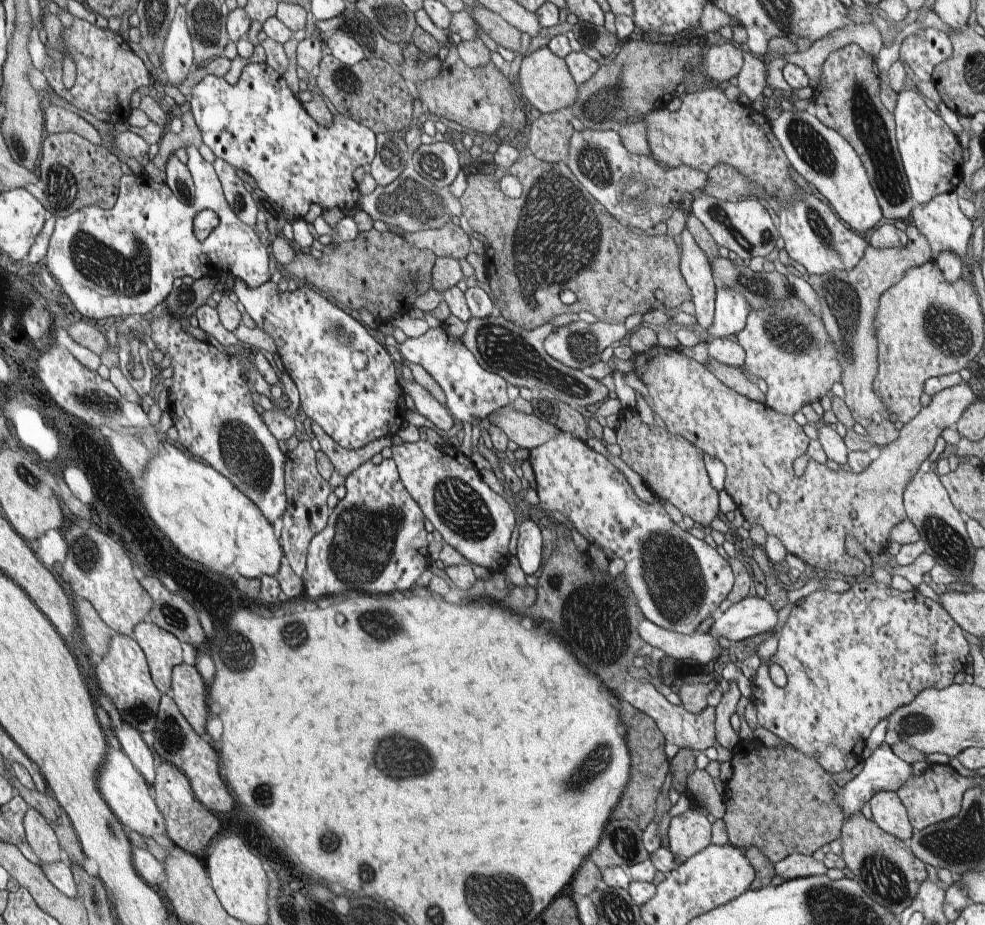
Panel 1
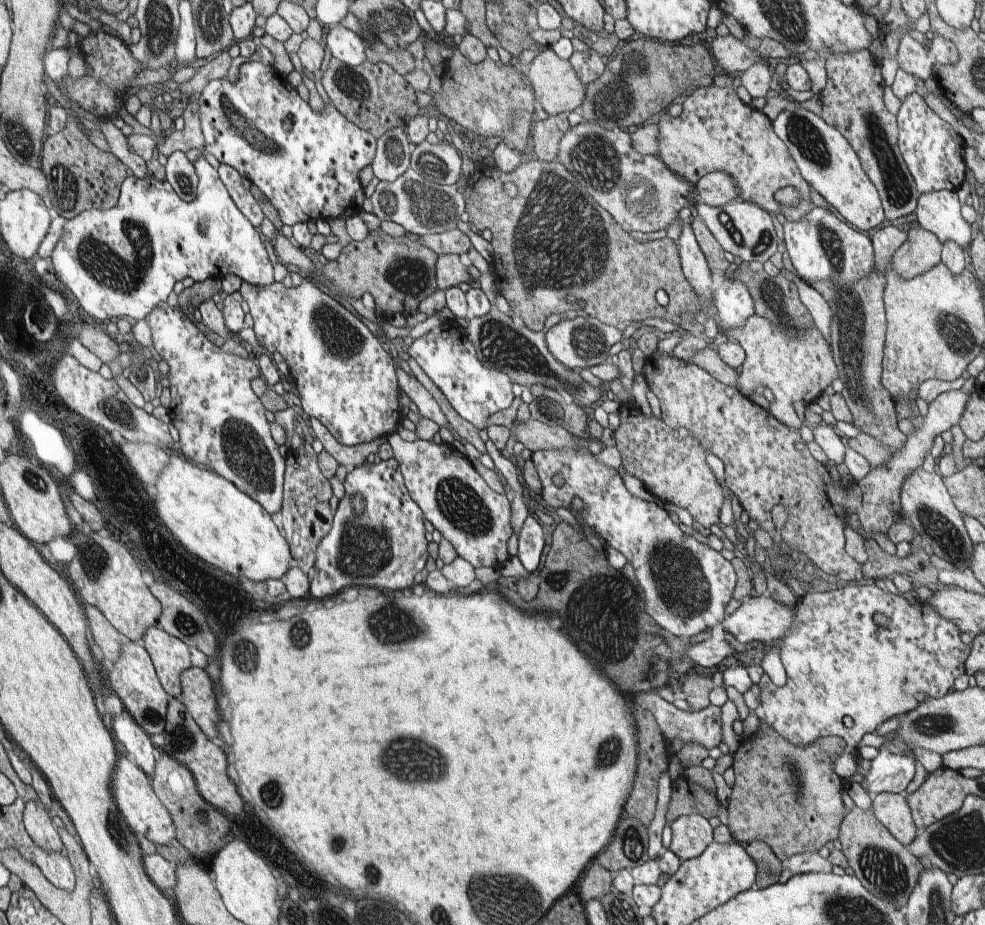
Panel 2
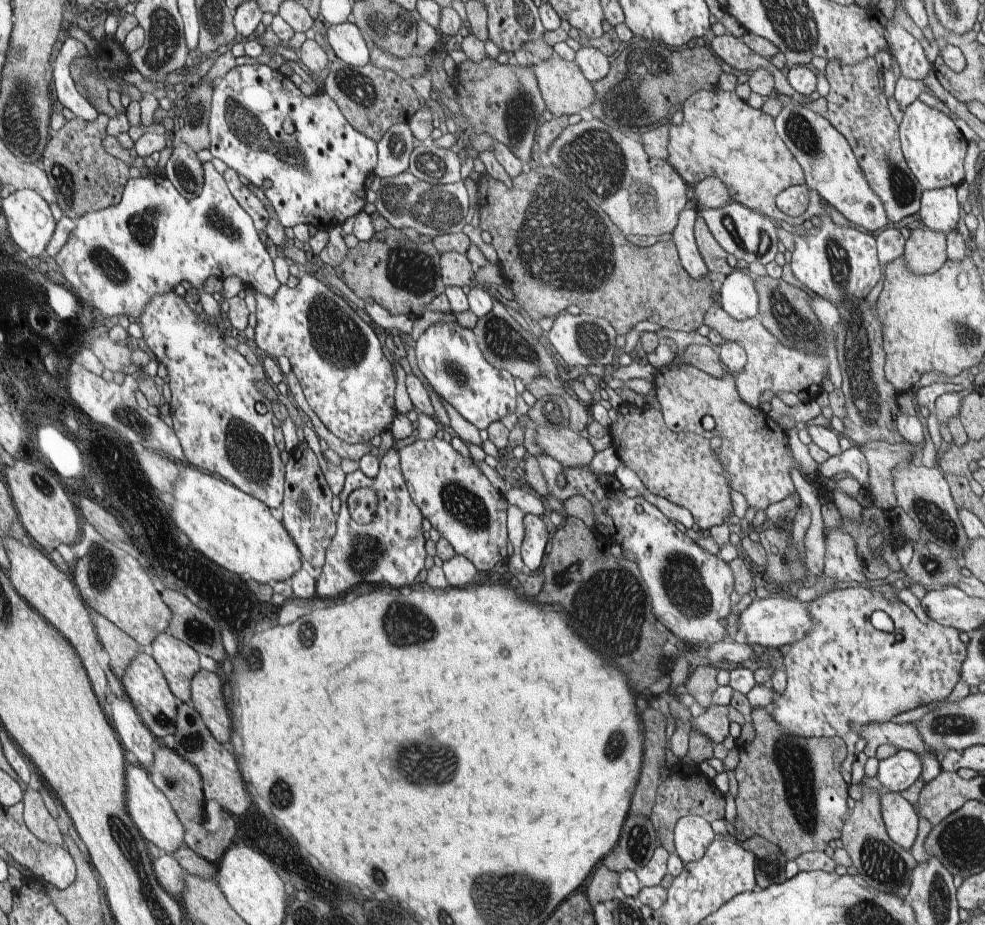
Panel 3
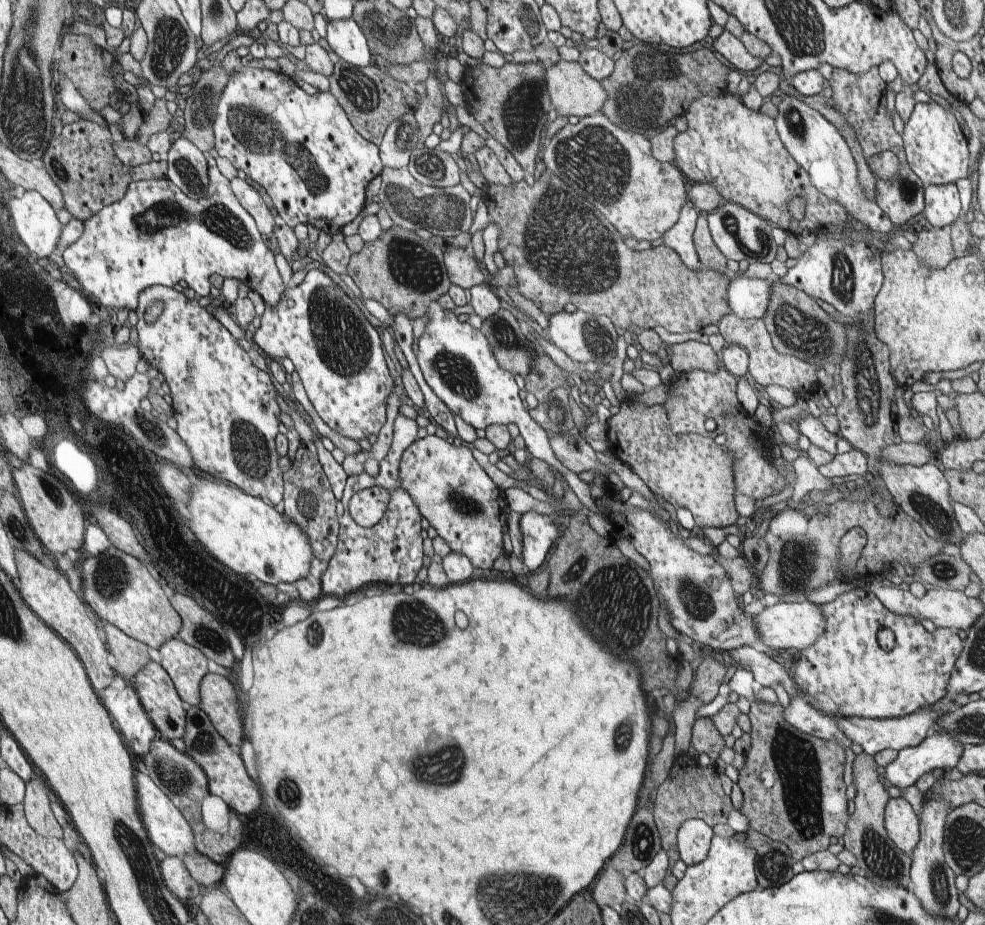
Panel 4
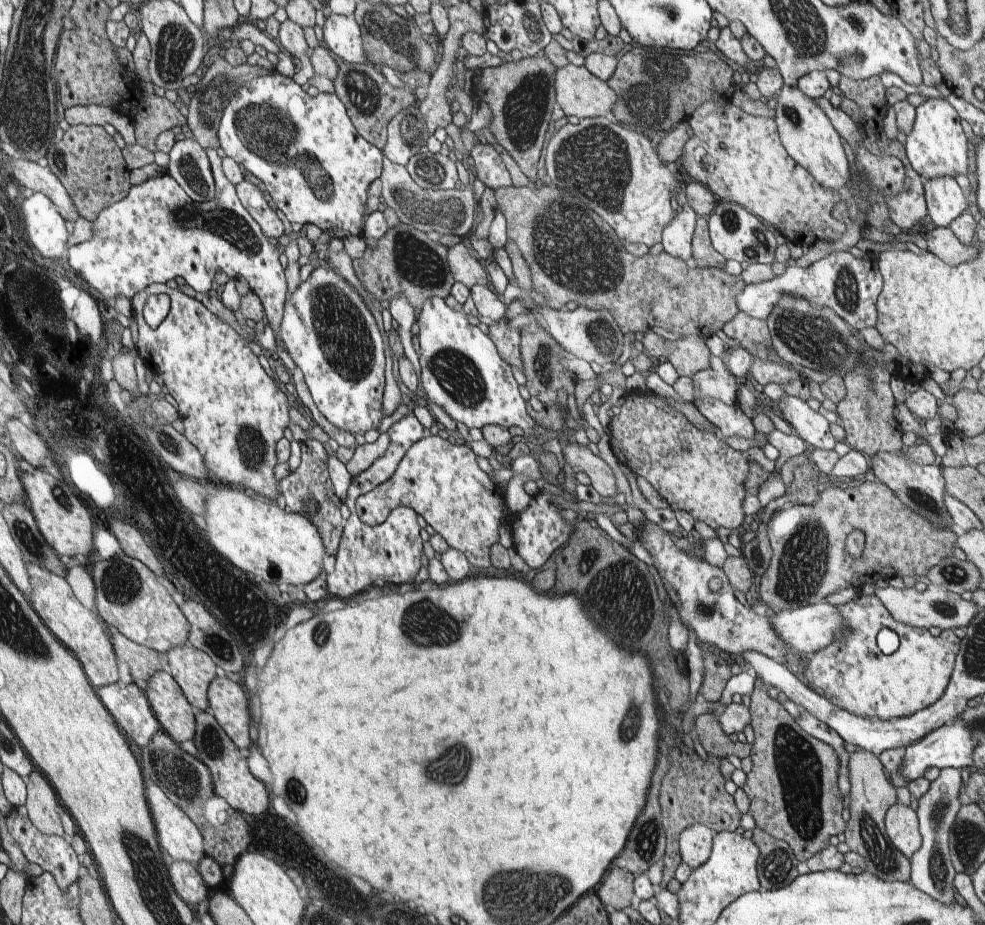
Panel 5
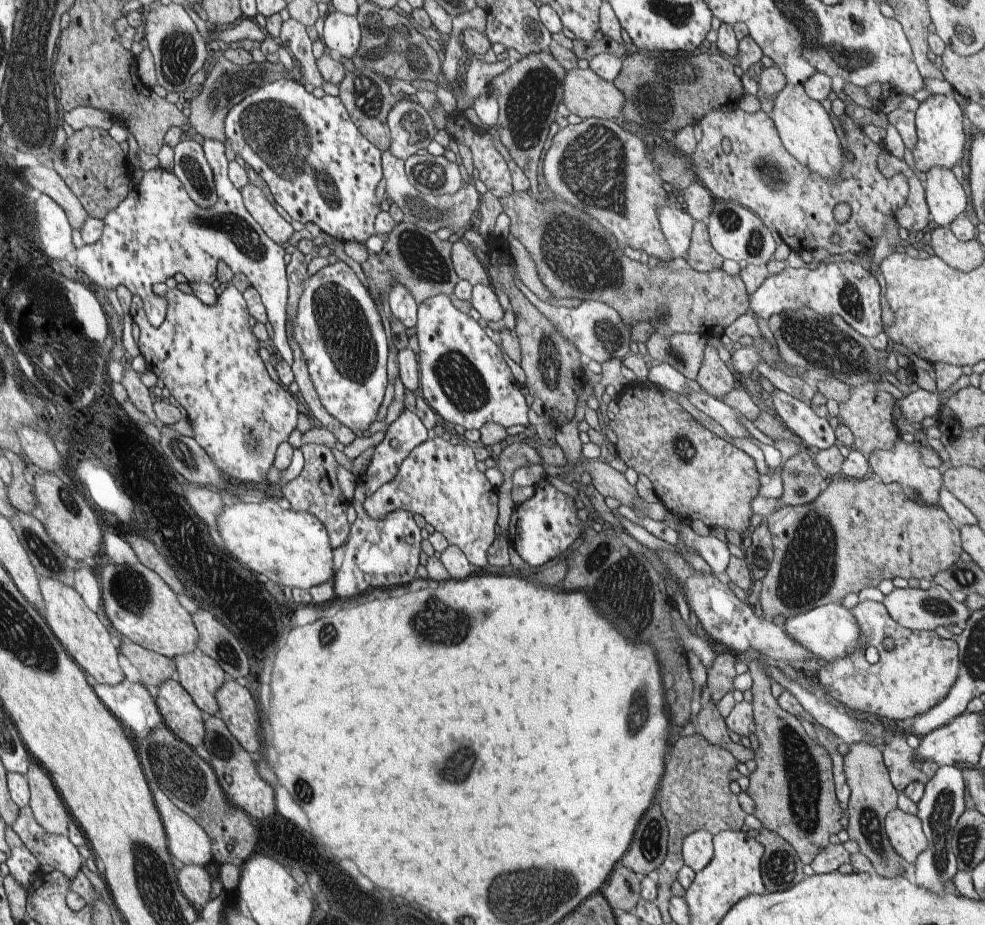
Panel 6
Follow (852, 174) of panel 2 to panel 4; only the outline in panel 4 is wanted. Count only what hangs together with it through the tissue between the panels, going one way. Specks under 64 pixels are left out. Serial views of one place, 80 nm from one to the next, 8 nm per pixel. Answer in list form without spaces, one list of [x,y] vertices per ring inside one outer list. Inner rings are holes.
[[[780,93],[782,100],[778,104],[778,115],[775,118],[775,128],[782,144],[786,147],[786,150],[792,155],[792,158],[810,175],[811,183],[820,191],[823,192],[828,198],[833,201],[838,201],[840,205],[846,207],[850,218],[854,218],[868,226],[869,229],[876,230],[876,232],[884,232],[884,234],[890,234],[890,231],[896,226],[892,224],[892,221],[884,214],[884,211],[878,206],[877,202],[868,200],[864,195],[864,190],[858,182],[858,168],[856,162],[852,157],[852,152],[844,138],[840,135],[840,132],[824,117],[819,111],[811,108],[808,104],[802,100],[798,100],[797,97],[792,95]]]

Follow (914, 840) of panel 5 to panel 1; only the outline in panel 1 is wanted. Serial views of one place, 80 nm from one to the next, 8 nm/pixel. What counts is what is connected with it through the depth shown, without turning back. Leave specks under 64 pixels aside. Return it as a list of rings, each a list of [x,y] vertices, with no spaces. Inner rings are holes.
[[[880,791],[869,802],[876,824],[896,840],[908,843],[914,829],[901,798],[894,791]]]

